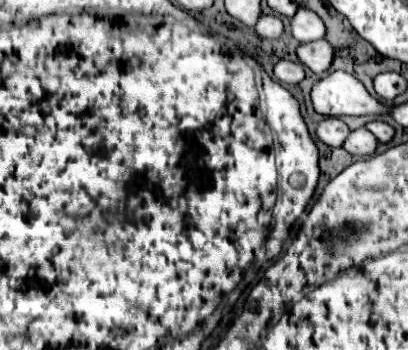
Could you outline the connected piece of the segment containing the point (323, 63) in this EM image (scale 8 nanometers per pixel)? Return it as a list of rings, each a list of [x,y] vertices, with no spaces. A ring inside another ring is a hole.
[[[324,39],[298,45],[296,55],[316,75],[328,71],[330,69],[330,63],[332,63],[332,57],[334,57],[332,55],[332,45],[328,41],[324,41]]]

